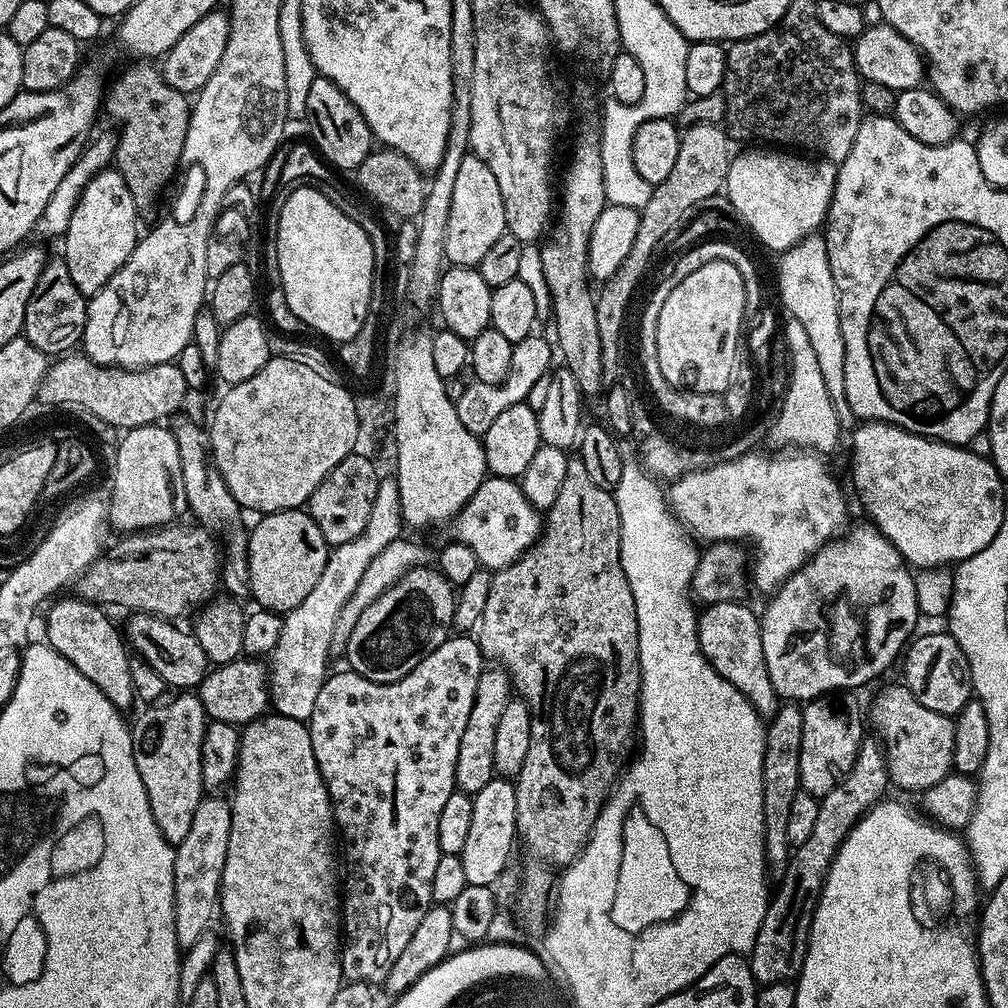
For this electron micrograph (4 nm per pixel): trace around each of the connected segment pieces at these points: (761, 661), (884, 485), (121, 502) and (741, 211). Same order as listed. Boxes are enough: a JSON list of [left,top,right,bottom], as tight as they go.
[[696,601,778,718],[852,422,1006,570],[107,422,186,534],[726,150,837,254]]

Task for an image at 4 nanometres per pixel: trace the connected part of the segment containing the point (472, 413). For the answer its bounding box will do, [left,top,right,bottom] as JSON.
[455,334,554,436]

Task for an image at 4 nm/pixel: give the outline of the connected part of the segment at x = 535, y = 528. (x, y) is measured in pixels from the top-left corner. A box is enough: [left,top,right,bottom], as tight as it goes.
[451,475,541,570]

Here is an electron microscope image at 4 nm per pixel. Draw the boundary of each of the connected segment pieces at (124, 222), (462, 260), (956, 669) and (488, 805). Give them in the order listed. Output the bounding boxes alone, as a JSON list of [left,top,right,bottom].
[[62,170,138,298],[443,154,506,268],[902,631,974,718],[460,778,518,886]]

